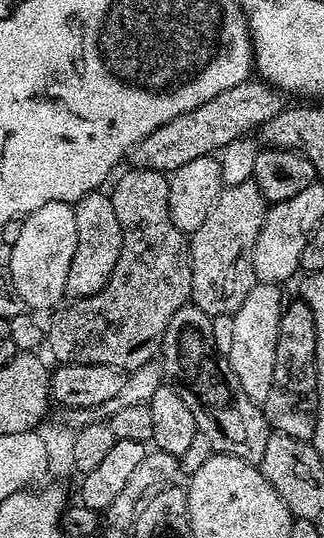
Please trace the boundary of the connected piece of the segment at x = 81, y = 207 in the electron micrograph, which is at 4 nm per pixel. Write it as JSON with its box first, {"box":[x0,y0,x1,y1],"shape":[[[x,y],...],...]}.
{"box":[67,190,122,295],"shape":[[[98,190],[83,195],[74,205],[74,221],[78,225],[78,245],[74,249],[74,261],[70,261],[67,294],[93,295],[110,281],[110,273],[118,265],[118,253],[122,253],[122,225],[118,225],[111,194]]]}

